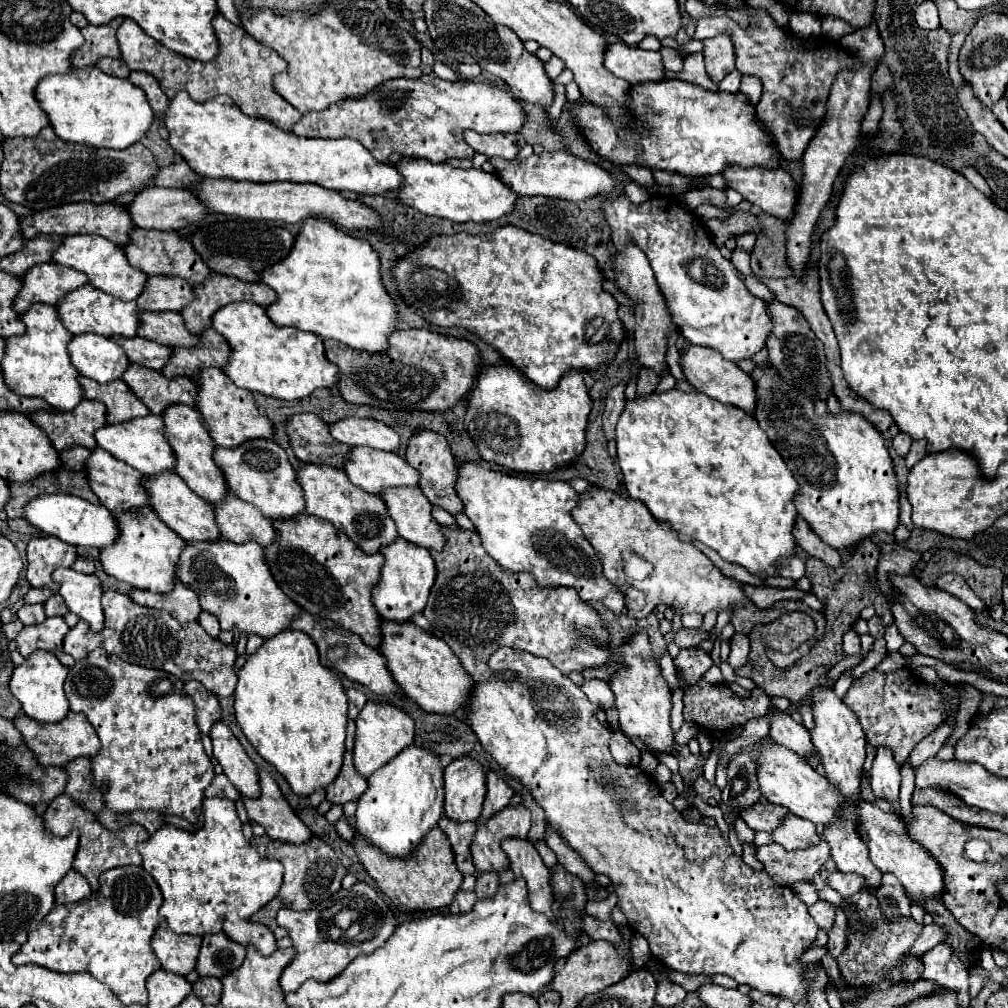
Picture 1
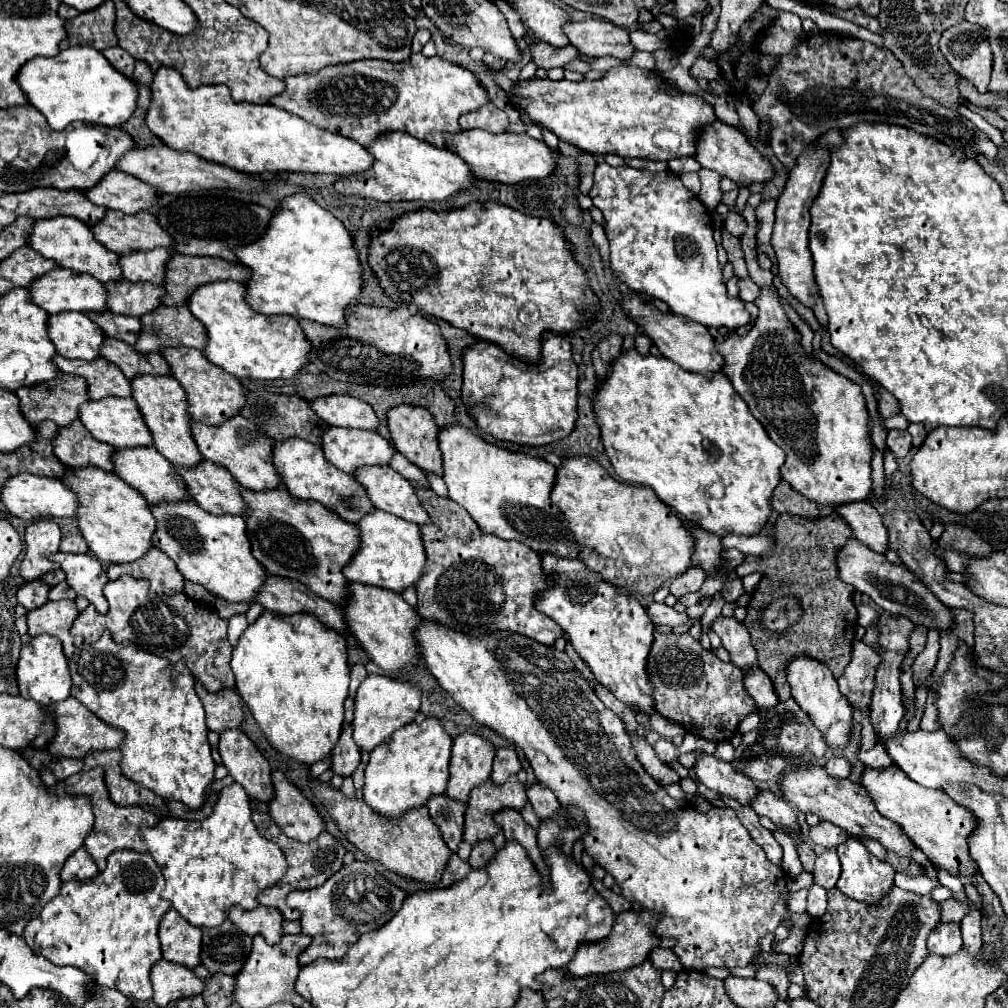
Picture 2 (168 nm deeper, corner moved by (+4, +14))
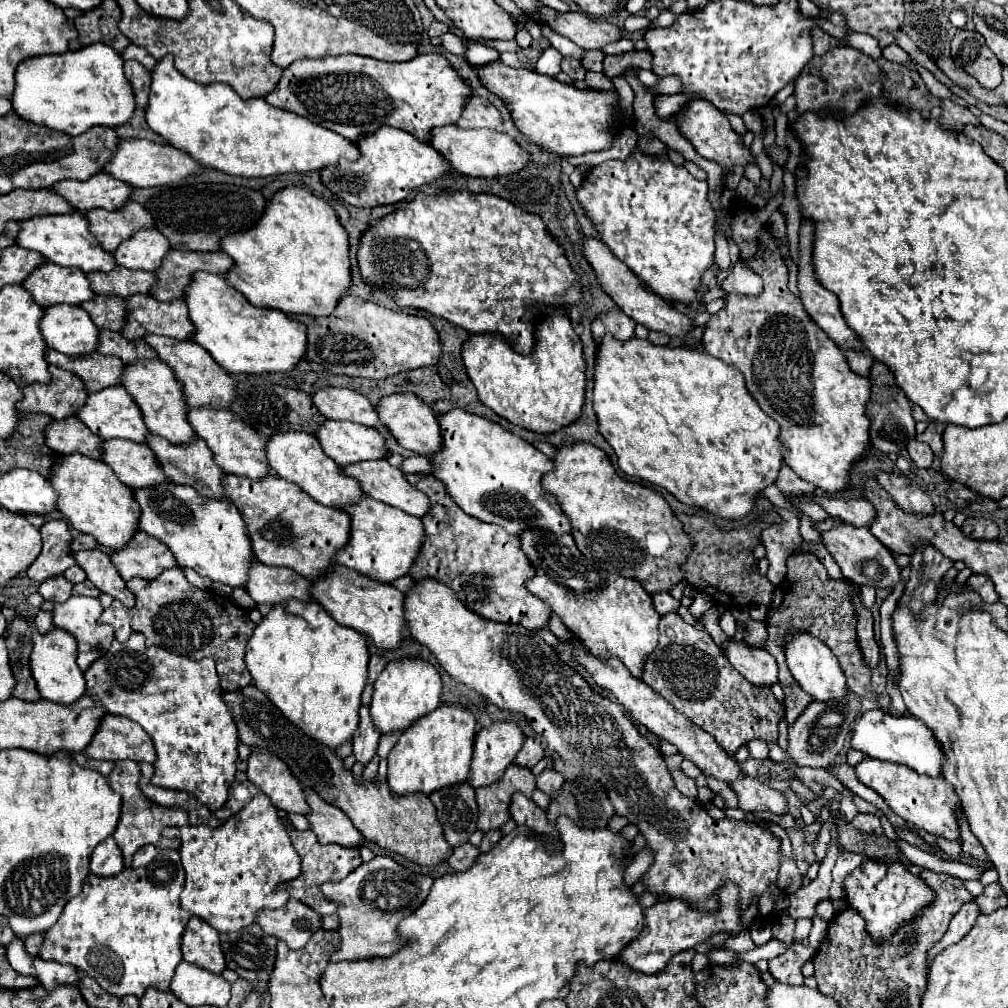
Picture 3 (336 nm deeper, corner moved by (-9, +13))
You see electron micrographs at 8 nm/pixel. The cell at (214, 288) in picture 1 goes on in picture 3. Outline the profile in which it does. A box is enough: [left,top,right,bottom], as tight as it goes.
[152,250,234,302]

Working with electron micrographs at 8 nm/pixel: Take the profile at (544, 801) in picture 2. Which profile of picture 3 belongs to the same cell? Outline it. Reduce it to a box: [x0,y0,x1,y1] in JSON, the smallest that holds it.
[536,768,564,796]

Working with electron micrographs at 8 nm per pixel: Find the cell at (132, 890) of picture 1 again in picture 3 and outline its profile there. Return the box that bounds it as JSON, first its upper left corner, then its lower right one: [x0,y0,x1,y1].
[38,844,190,998]

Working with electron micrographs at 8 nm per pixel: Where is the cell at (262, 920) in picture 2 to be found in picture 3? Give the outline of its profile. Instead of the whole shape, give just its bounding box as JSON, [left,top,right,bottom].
[256,900,320,950]

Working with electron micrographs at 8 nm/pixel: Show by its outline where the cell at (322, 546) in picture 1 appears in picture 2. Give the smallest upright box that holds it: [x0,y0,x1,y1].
[241,487,359,605]

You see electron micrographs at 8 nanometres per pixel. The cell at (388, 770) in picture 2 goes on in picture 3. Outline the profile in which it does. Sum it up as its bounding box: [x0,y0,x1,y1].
[388,704,476,796]

